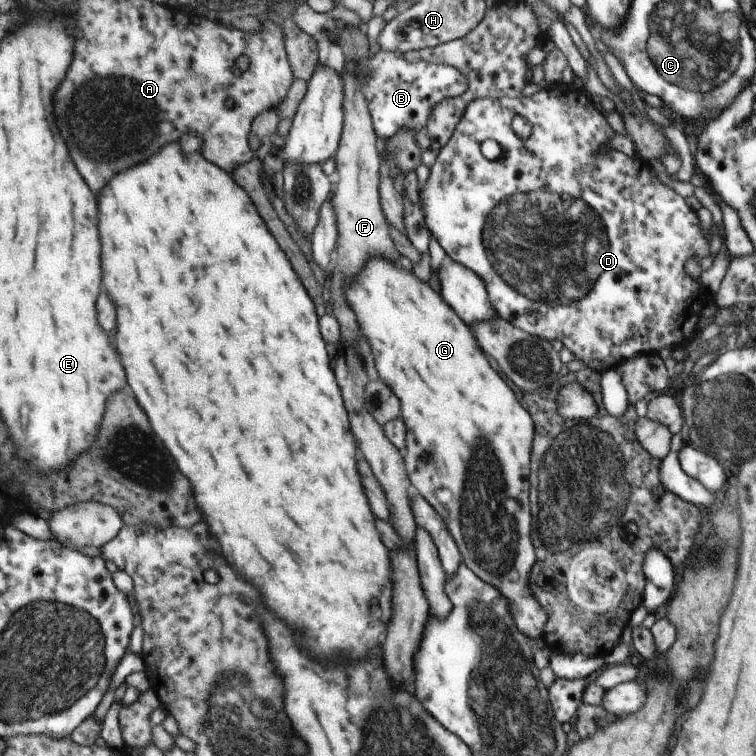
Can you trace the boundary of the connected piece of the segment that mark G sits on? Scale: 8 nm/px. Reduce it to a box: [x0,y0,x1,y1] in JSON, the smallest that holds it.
[345,256,548,639]

